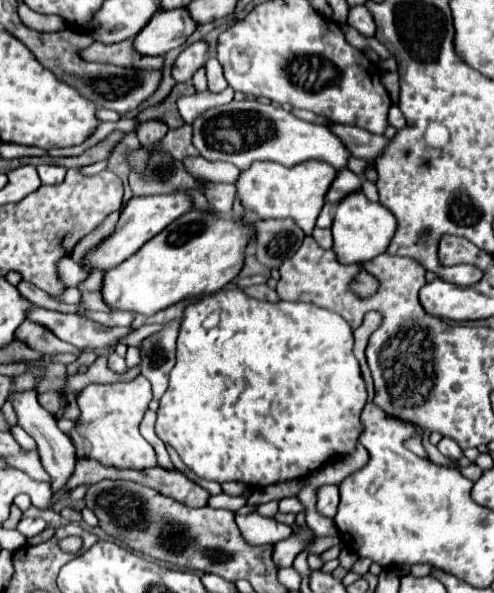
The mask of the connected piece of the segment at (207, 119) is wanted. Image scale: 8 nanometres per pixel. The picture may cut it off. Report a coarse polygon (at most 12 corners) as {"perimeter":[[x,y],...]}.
{"perimeter":[[233,100],[199,114],[205,160],[255,160],[311,158],[345,168],[329,128],[273,104]]}

